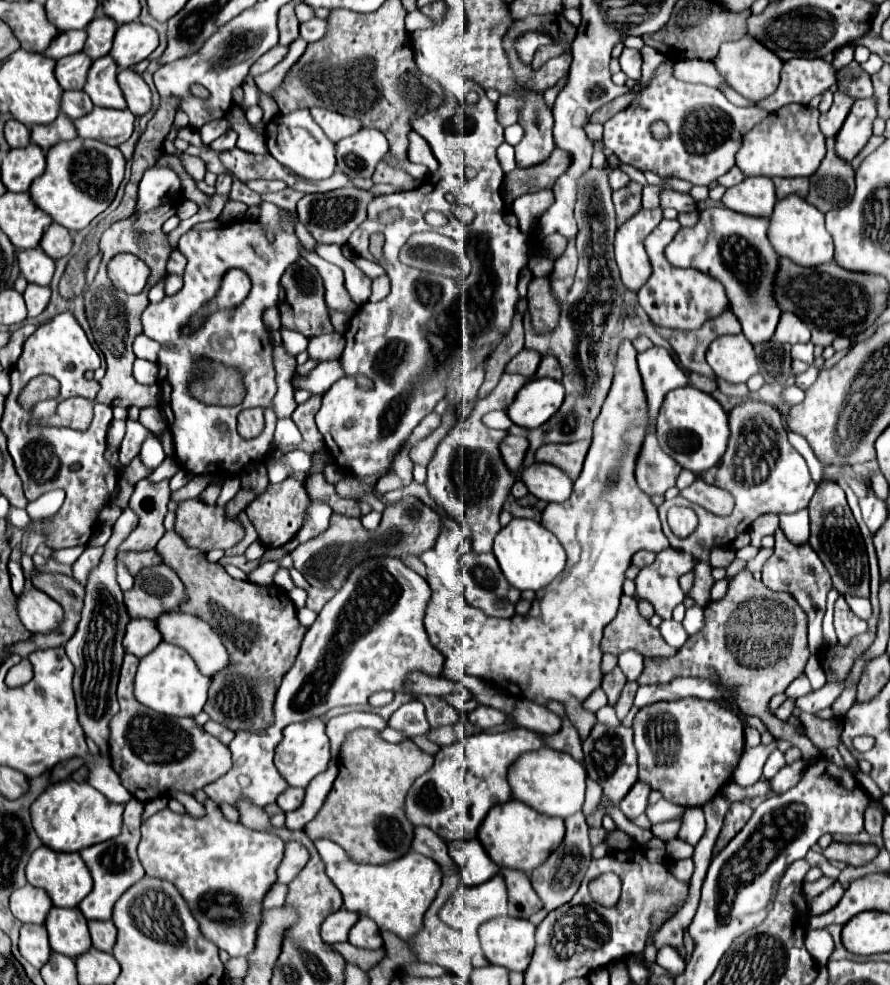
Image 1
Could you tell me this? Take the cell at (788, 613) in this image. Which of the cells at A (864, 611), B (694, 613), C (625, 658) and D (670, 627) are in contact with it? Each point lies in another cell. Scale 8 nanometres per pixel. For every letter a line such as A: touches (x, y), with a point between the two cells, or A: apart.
A: apart
B: touches (702, 627)
C: touches (642, 669)
D: touches (683, 644)

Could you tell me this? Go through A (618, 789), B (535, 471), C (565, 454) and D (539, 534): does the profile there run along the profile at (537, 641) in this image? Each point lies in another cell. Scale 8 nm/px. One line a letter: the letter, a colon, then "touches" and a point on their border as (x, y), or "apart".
A: touches (589, 732)
B: touches (567, 498)
C: touches (584, 460)
D: touches (563, 549)

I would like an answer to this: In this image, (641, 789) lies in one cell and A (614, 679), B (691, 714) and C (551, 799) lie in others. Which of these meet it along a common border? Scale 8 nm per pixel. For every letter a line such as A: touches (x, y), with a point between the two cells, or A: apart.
A: apart
B: touches (646, 784)
C: apart

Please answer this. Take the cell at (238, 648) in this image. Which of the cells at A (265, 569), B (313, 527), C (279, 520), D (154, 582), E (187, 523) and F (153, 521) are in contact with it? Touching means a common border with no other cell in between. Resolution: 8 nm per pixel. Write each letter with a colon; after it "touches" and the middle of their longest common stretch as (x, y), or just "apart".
A: touches (258, 585)
B: apart
C: apart
D: touches (180, 581)
E: touches (186, 543)
F: touches (159, 539)

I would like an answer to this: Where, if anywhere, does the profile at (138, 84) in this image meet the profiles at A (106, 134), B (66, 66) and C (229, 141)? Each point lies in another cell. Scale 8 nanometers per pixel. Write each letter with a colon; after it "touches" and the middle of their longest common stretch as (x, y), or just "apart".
A: touches (131, 112)
B: apart
C: apart

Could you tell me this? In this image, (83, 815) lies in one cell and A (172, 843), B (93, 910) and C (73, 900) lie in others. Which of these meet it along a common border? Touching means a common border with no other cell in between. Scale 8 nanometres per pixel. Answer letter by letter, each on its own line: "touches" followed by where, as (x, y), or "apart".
A: apart
B: touches (112, 837)
C: touches (60, 851)

